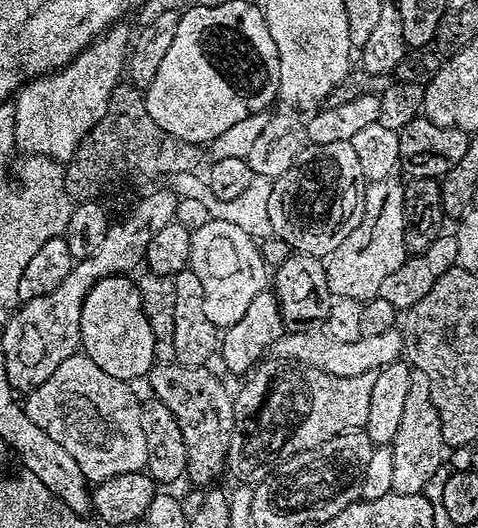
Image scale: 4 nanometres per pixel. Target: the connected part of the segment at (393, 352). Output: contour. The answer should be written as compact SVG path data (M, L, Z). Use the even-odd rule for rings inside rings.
M323 328L294 330L281 336L272 345L270 354L276 360L291 360L318 368L318 372L326 372L326 376L362 376L362 372L378 371L386 364L401 361L404 335L395 329L375 336L360 336L358 340L334 340Z

